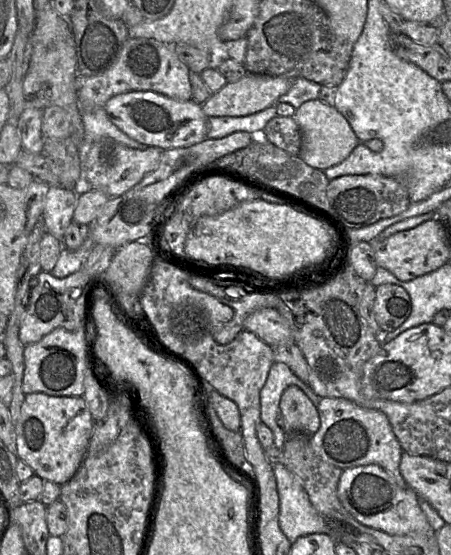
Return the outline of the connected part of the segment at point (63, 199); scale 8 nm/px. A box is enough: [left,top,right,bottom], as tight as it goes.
[42,185,77,243]

